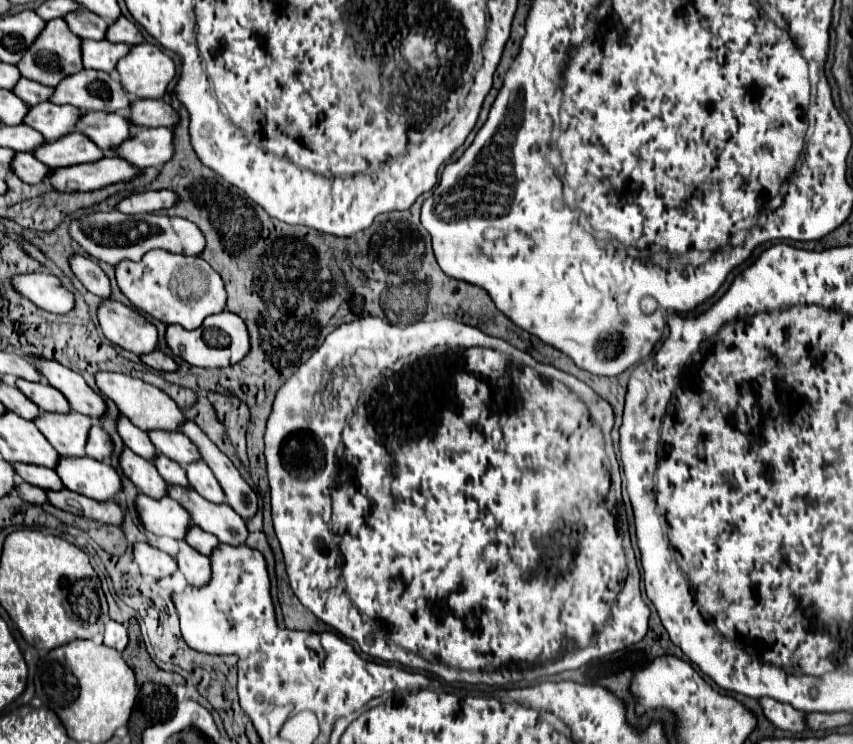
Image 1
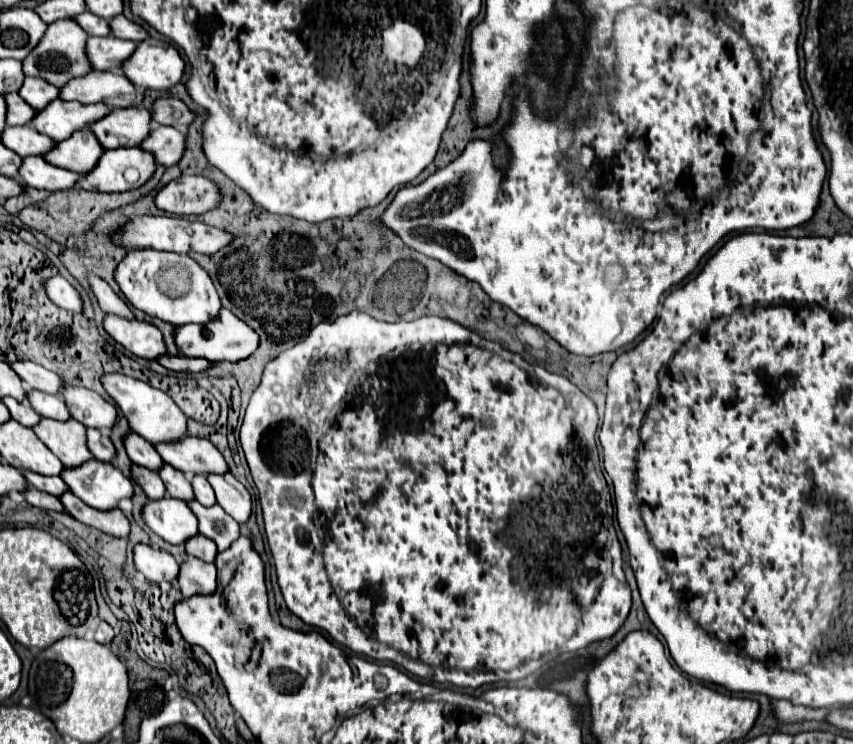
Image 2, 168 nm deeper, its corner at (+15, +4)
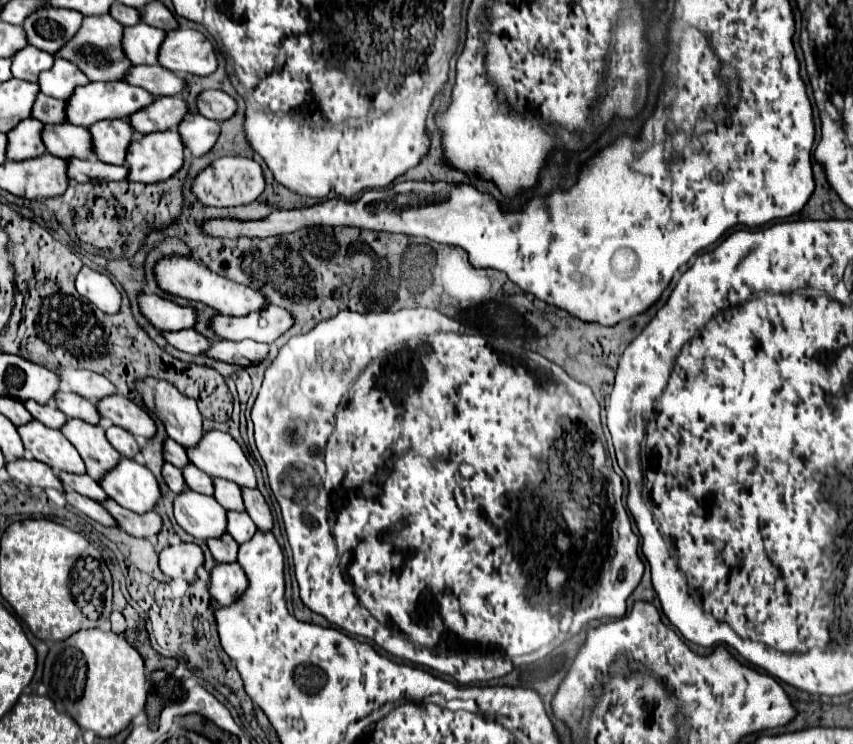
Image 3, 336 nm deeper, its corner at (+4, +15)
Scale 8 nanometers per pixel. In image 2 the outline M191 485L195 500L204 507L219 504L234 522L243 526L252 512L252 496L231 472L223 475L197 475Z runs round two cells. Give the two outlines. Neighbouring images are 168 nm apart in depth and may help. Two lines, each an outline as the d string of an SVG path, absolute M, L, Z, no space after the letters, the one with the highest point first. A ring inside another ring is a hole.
M228 472L223 475L208 475L207 482L215 490L217 504L223 511L240 526L247 523L252 512L252 496L240 481Z
M197 475L195 478L192 478L191 485L194 490L195 500L201 505L209 507L217 504L215 490L207 482L207 476Z

